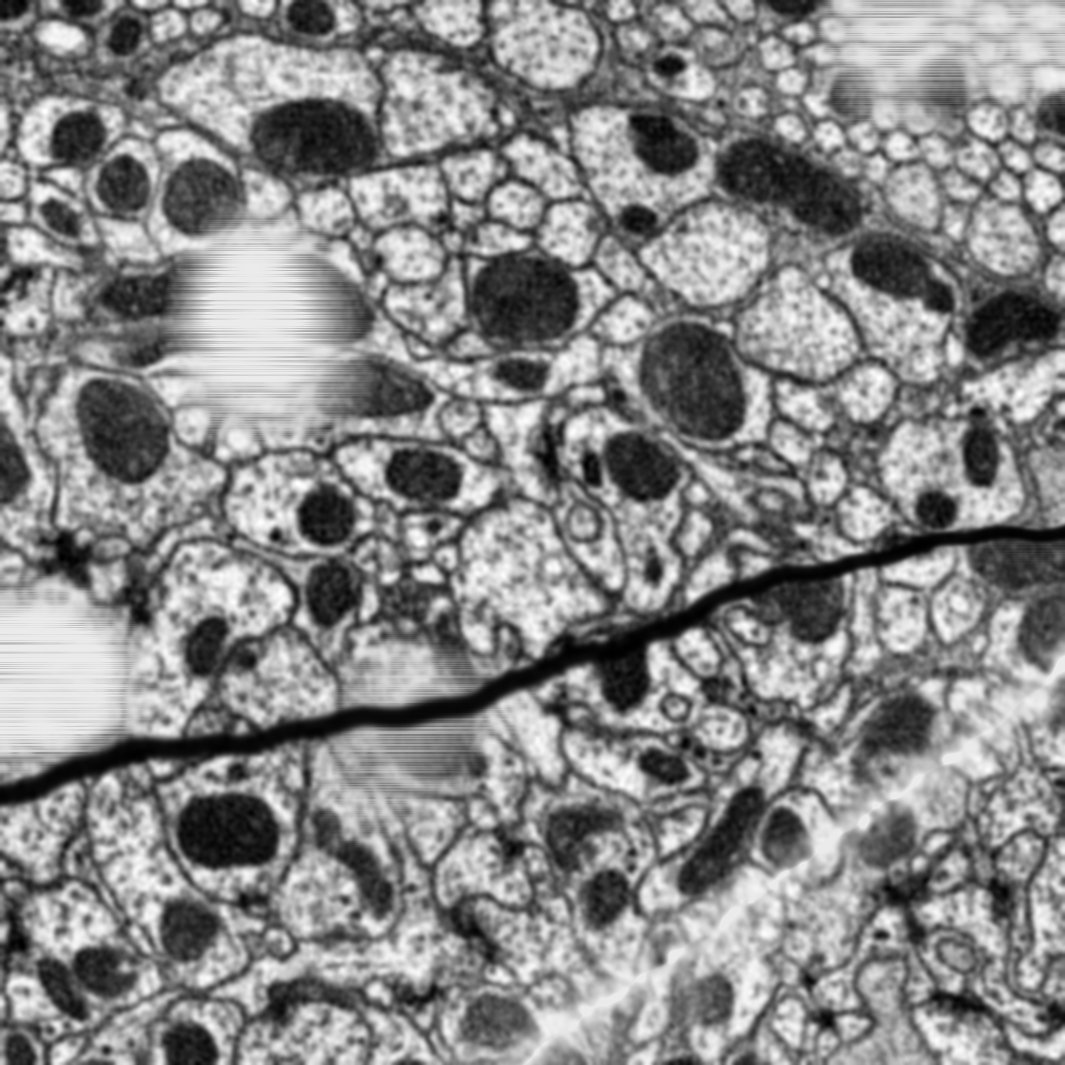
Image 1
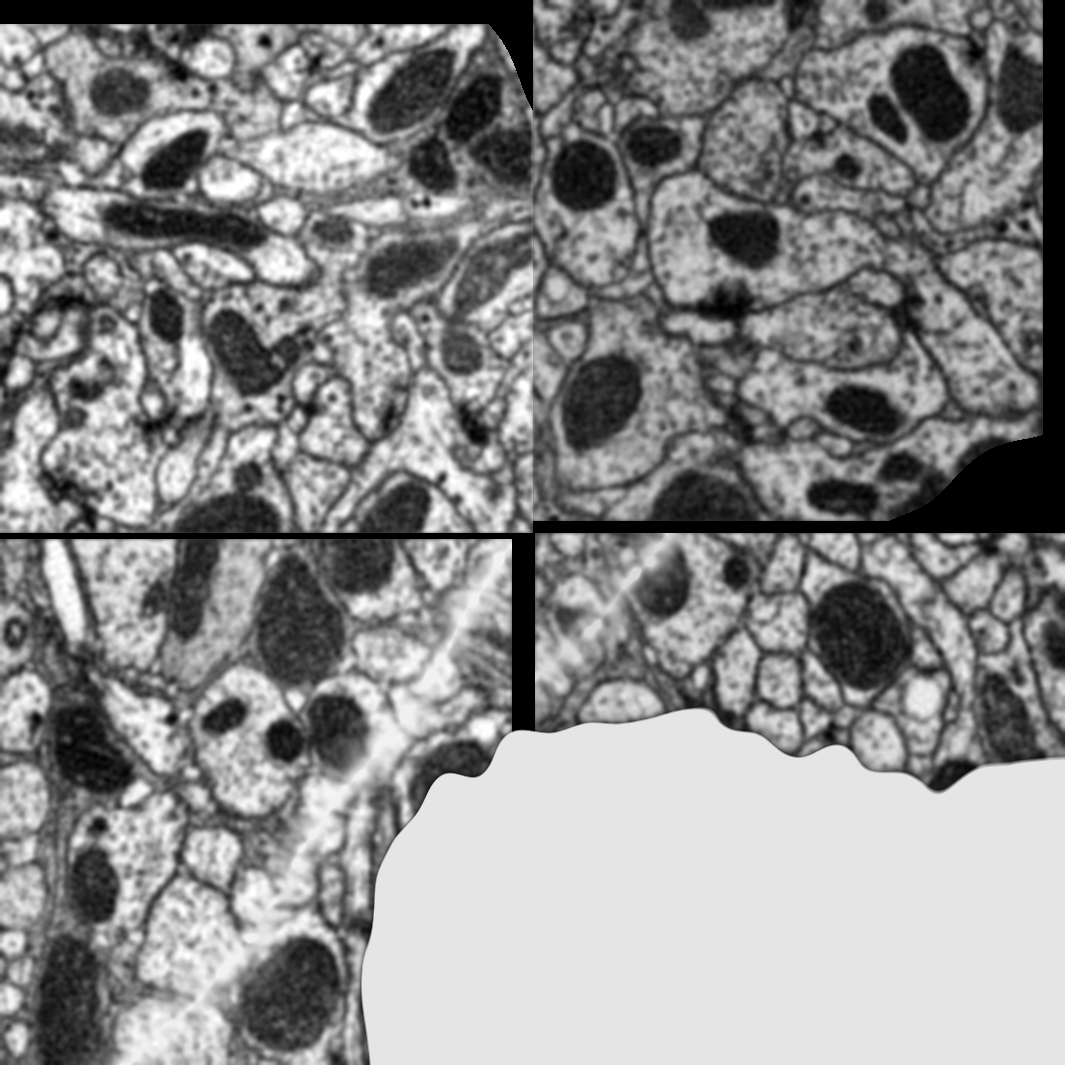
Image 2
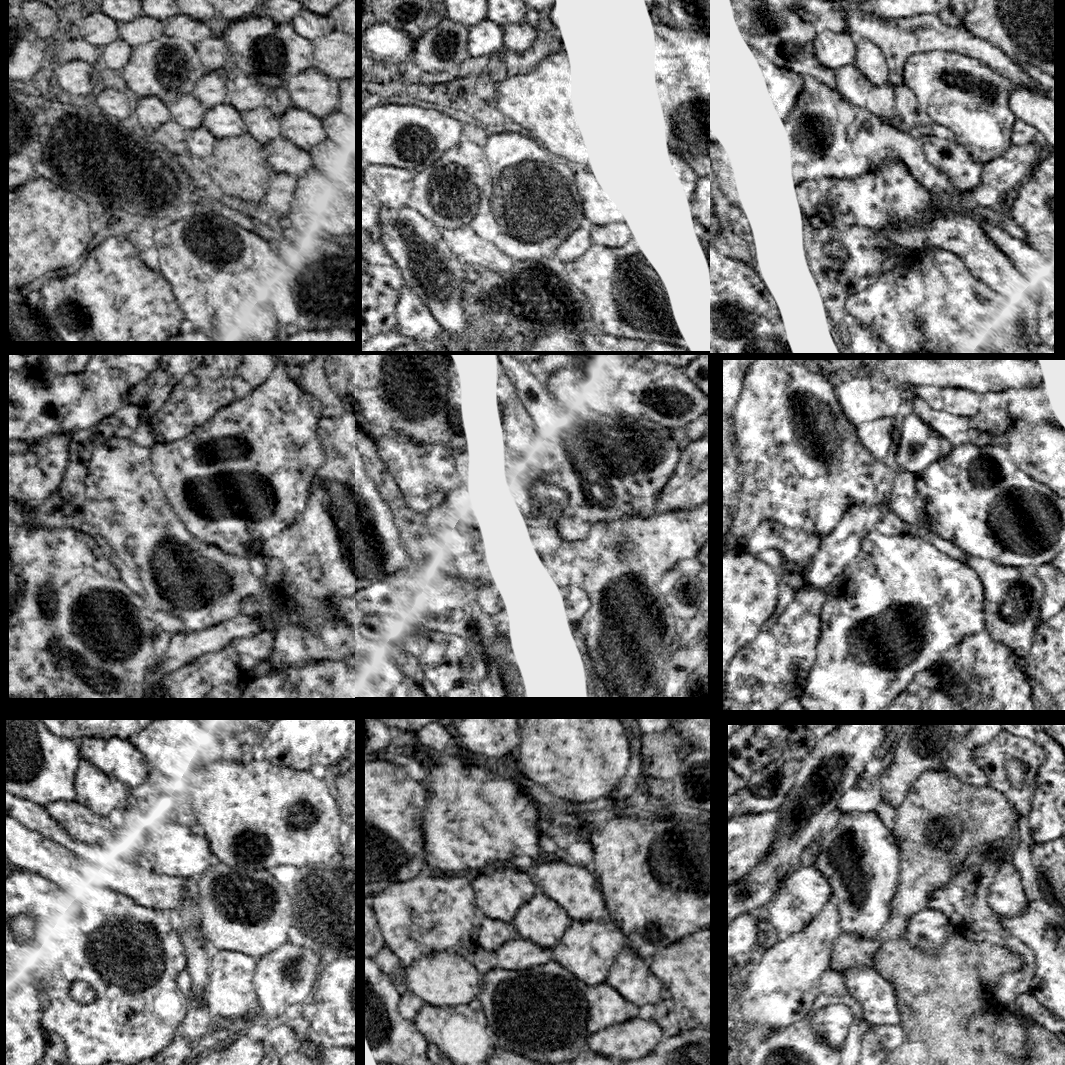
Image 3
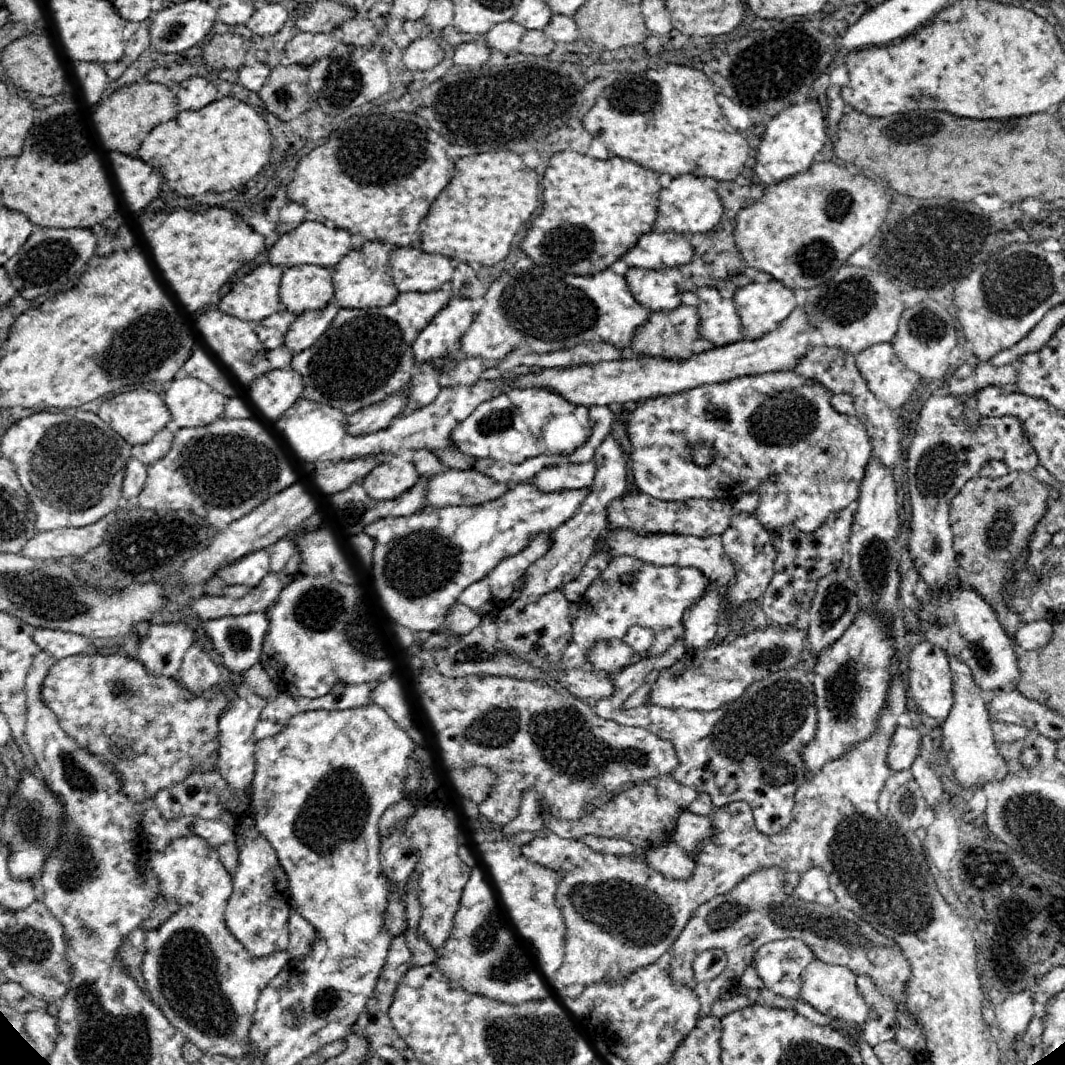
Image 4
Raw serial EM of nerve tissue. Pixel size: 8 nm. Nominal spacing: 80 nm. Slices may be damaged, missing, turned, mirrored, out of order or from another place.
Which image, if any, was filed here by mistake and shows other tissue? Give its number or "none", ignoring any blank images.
none

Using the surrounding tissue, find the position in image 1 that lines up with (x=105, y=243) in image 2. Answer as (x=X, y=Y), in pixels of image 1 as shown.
(x=747, y=749)

